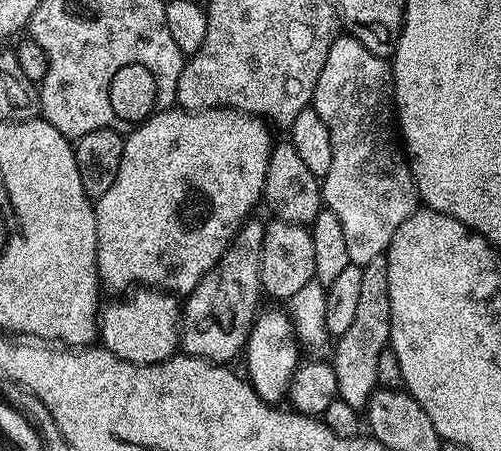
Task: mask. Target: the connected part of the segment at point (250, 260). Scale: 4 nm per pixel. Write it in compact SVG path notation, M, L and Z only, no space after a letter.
M248 218L229 242L225 254L197 282L192 292L186 293L181 304L181 327L179 343L188 356L202 360L212 360L215 364L232 363L235 355L242 353L247 346L247 336L255 324L260 311L259 296L263 292L261 282L261 258L265 242L265 224L261 219Z

